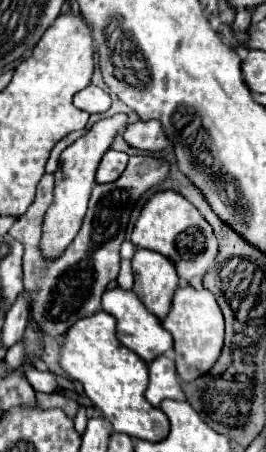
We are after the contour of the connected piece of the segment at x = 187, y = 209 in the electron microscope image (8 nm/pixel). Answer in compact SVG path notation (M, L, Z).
M172 190L156 192L152 198L146 200L134 224L130 240L138 248L148 248L166 256L174 264L180 280L184 282L192 278L202 278L202 274L206 274L206 270L210 268L210 262L214 262L214 254L218 254L216 236L210 224L184 196Z

